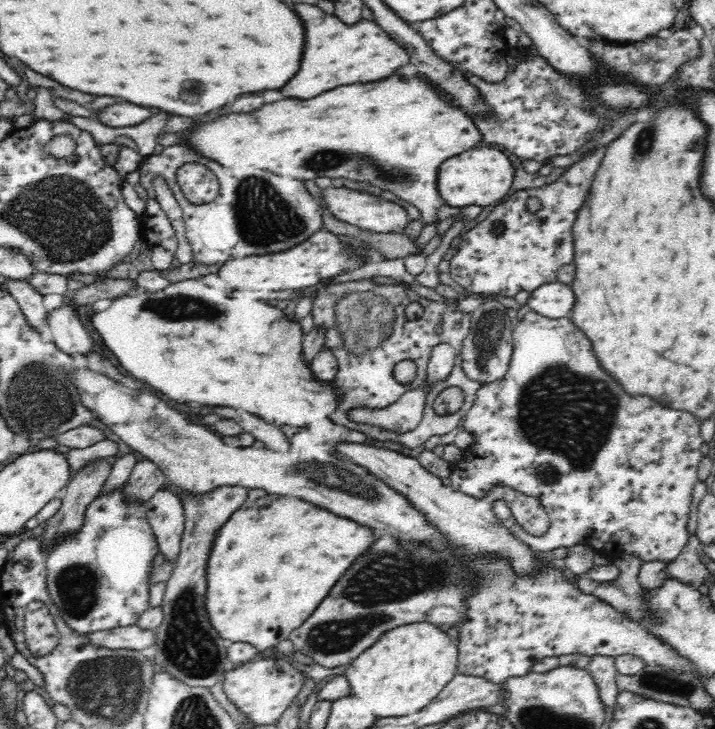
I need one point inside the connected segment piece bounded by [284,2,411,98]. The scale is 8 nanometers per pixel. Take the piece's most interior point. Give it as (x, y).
(339, 53)

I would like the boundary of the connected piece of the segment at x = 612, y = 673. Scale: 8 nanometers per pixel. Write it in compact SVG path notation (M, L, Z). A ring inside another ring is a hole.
M601 654L594 655L587 669L594 676L601 691L600 697L606 703L606 707L615 706L621 692L618 689L618 684L616 684L616 678L619 678L616 657Z

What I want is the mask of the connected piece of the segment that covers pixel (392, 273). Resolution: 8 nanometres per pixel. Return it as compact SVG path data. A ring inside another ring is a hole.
M401 258L368 262L363 268L350 270L346 274L339 274L332 281L336 283L356 282L356 280L370 279L377 276L392 277L398 283L405 283L411 286L419 284L416 276L412 276L406 272L404 259Z

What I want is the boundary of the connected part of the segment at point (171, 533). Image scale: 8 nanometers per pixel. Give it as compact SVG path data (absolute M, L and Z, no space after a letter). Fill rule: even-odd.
M170 488L159 490L145 502L147 521L160 544L162 556L177 560L185 530L185 512L182 497Z

